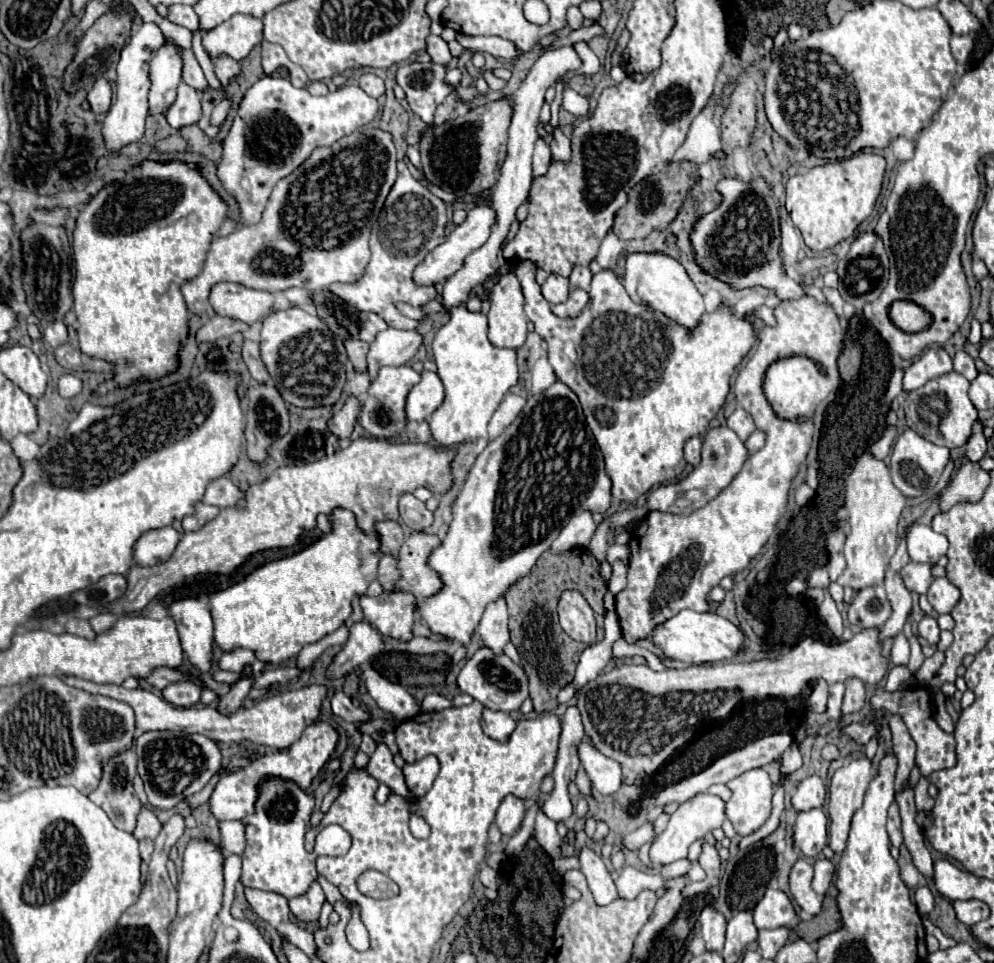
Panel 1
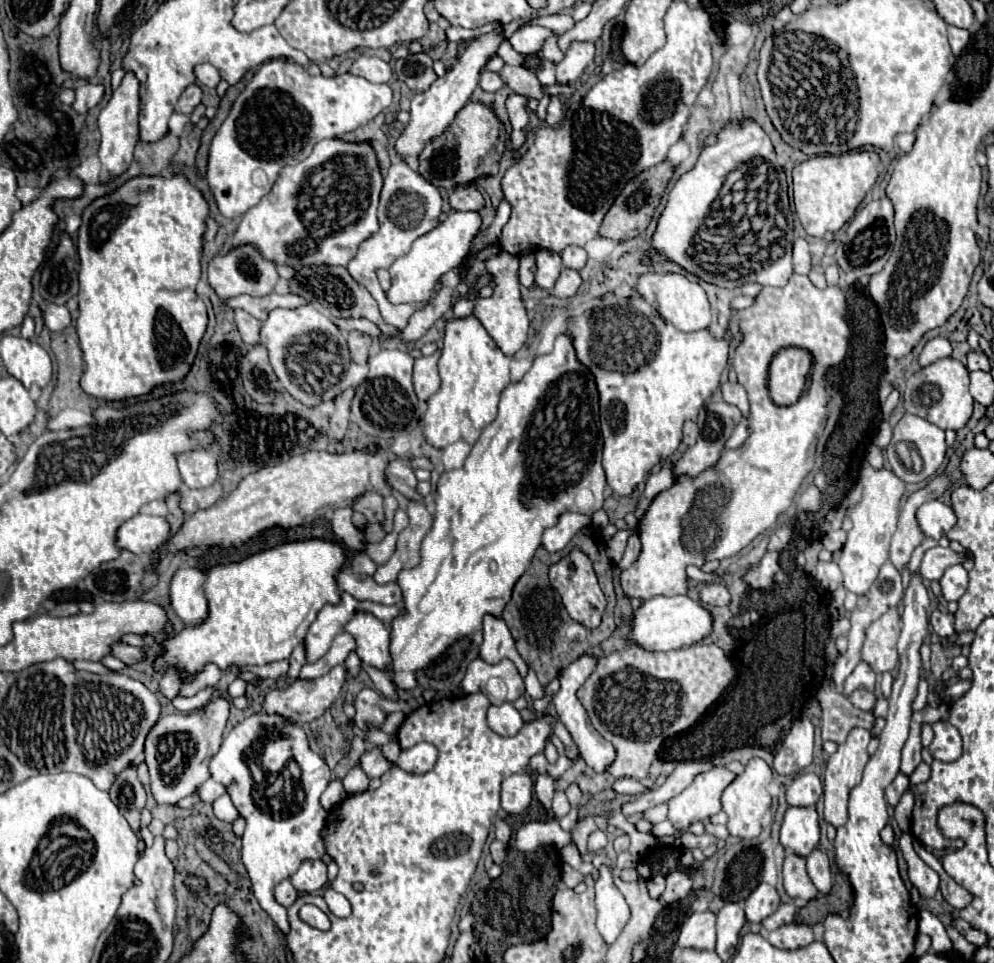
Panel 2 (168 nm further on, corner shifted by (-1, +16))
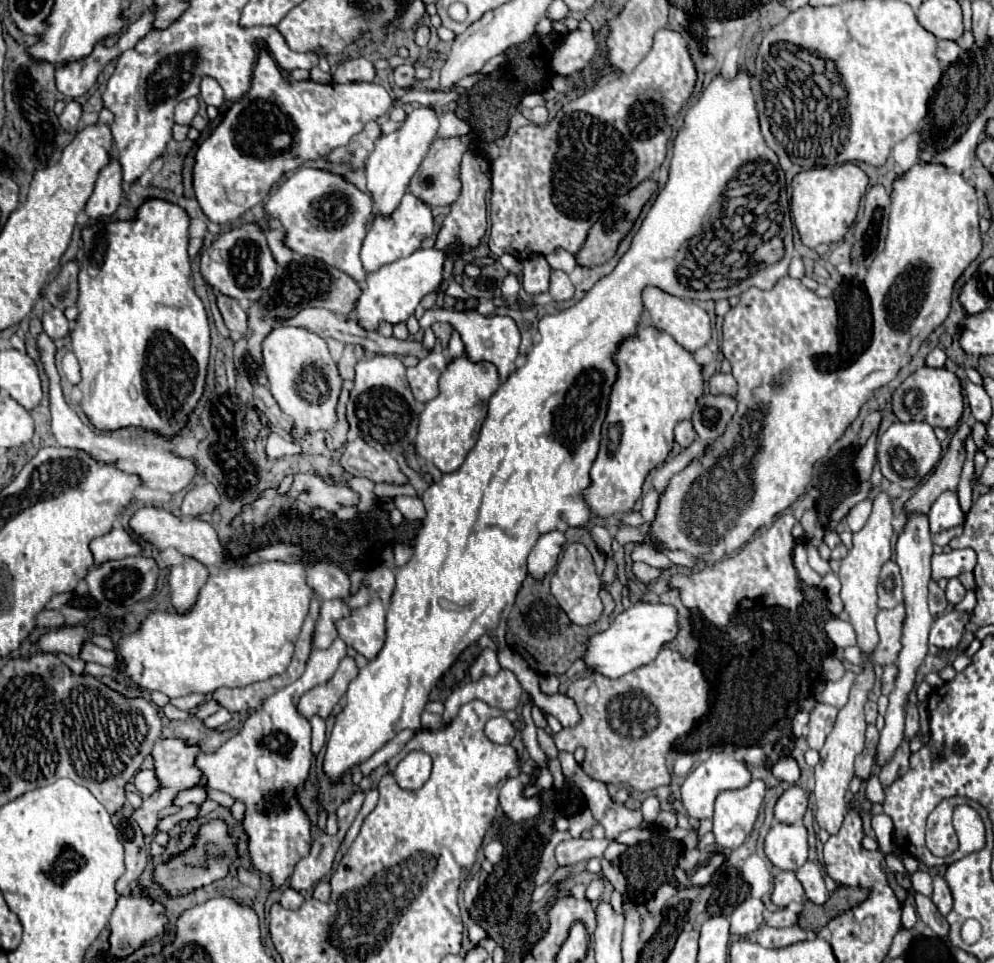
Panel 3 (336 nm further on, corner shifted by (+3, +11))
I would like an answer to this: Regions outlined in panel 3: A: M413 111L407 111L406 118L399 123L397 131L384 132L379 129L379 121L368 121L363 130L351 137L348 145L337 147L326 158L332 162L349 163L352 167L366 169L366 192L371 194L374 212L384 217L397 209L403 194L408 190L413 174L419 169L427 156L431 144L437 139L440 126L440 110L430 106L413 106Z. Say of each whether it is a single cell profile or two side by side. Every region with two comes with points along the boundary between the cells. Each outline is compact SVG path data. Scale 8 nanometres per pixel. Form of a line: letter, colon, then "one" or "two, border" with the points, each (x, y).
A: two, border (383, 131), (375, 140), (372, 151), (368, 155), (364, 166)

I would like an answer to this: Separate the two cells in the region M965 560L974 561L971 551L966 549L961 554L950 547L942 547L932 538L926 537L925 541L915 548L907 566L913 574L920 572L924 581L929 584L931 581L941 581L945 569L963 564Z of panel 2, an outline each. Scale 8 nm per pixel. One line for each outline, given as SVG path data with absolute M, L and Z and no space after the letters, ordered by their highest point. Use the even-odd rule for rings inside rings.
M926 537L925 541L923 541L923 543L915 548L907 565L908 570L910 570L911 573L915 574L920 571L920 564L923 555L925 555L925 552L927 552L928 549L936 546L936 544L937 542L934 541L932 538Z
M936 544L923 555L919 572L927 584L935 580L941 581L945 569L956 564L963 564L965 560L974 561L971 551L966 549L961 554L950 547L946 548Z

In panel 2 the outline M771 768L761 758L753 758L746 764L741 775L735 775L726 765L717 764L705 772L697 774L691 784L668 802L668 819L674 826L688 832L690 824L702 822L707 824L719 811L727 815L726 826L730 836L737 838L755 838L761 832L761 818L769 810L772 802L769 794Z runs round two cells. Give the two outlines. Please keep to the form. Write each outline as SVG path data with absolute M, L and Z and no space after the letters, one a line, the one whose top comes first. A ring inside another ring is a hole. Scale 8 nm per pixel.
M753 758L746 764L745 771L725 788L721 795L721 806L727 815L726 826L730 836L737 838L755 838L761 832L761 818L769 810L772 802L769 794L769 784L771 784L771 768L767 762L761 758Z
M723 764L697 774L683 792L669 800L668 819L683 832L688 832L692 823L707 824L722 810L721 795L735 778Z

